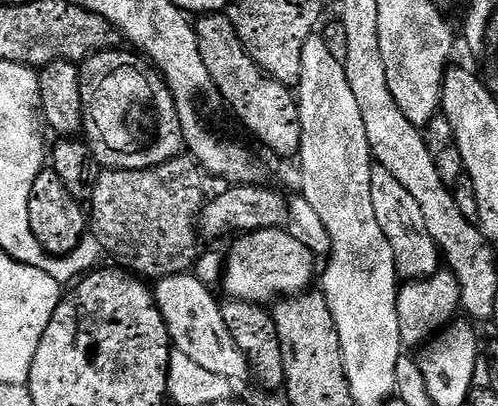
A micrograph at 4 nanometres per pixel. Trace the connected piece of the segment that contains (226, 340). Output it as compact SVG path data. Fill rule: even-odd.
M195 273L160 279L154 284L153 294L169 329L174 350L185 353L185 357L190 357L195 364L209 369L209 373L217 373L217 377L232 381L248 378L247 354L237 349L237 341L233 341L233 333L229 333L229 325L225 325L220 300L215 300L214 293Z

